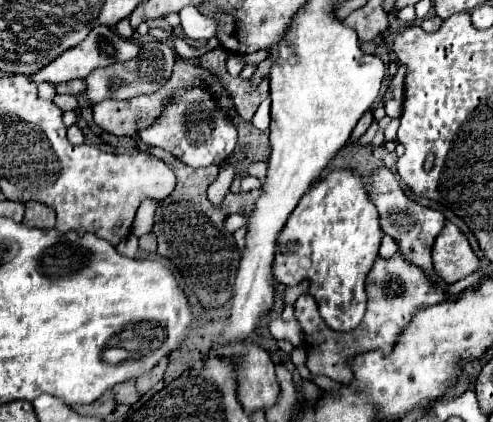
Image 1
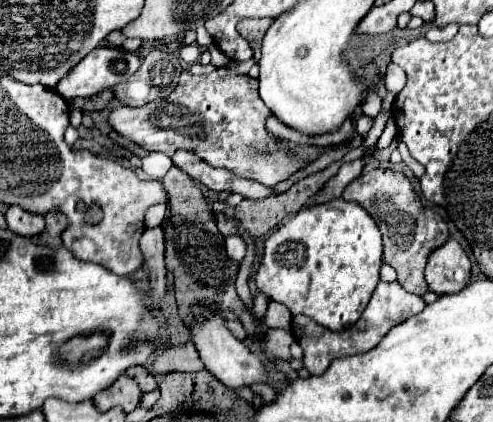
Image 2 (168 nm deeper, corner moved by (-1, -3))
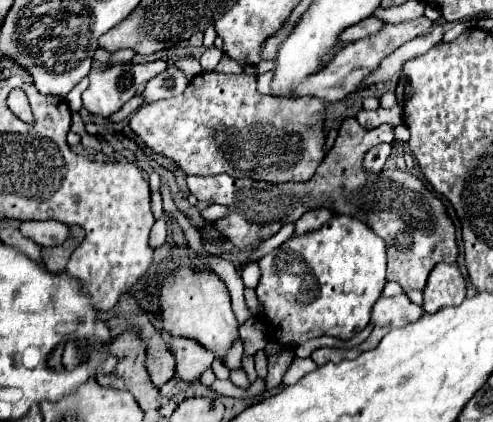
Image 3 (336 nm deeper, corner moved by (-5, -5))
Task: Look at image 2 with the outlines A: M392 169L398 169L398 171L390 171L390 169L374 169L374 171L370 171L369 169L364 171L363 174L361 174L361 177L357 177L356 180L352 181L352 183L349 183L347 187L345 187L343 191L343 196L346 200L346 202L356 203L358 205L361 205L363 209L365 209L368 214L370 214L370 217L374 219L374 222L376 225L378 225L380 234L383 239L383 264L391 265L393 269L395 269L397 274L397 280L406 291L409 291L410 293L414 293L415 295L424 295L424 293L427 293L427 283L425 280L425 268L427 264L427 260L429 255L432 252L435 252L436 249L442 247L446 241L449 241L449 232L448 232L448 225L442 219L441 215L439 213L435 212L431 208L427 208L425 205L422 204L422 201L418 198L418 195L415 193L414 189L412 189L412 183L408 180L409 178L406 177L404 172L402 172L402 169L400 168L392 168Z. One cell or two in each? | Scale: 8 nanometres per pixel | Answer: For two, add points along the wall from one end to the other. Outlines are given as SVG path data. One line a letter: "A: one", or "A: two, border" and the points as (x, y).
A: one

